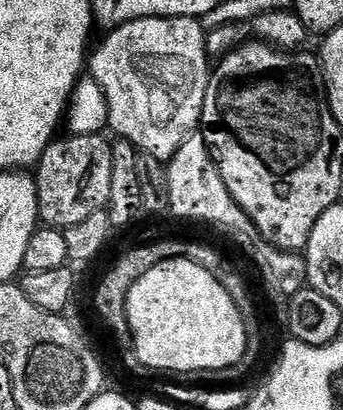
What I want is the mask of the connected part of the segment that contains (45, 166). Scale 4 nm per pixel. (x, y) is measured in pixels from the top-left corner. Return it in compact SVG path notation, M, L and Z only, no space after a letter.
M101 133L91 135L65 135L65 138L50 141L43 151L40 161L35 166L37 182L37 215L48 228L66 230L75 227L75 223L83 223L87 215L95 215L95 211L105 209L111 199L111 151L110 138Z

